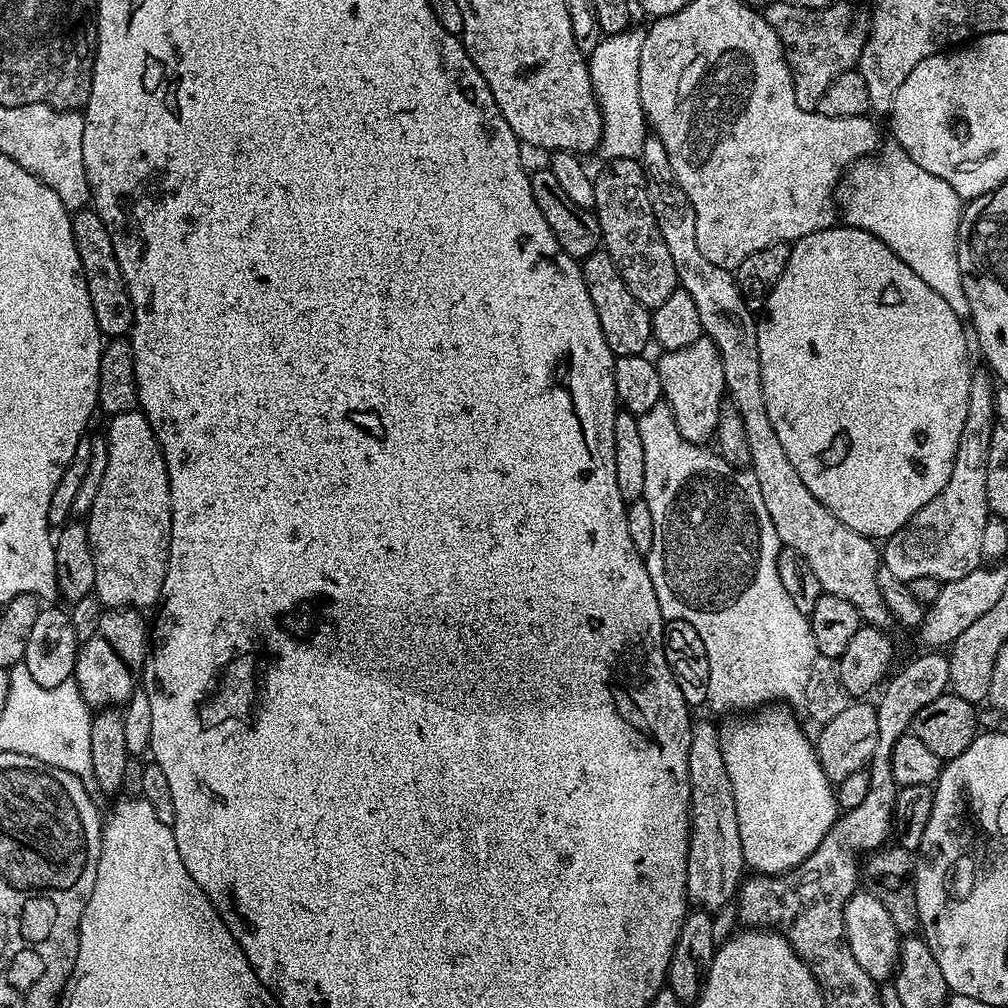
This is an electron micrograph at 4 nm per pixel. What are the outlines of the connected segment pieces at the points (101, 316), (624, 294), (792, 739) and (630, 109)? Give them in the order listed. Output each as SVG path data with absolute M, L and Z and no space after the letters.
M91 207L71 213L74 230L74 246L78 246L78 258L86 278L86 290L90 294L90 306L94 306L94 318L100 327L101 337L124 338L131 333L134 322L134 306L130 294L124 287L124 275L114 254L114 242L102 222L102 218Z
M603 250L591 252L580 264L580 273L586 282L586 294L590 294L594 310L598 310L598 322L602 326L606 346L610 346L613 356L645 355L649 351L648 344L653 343L652 312L644 308L634 294L630 294L626 282L622 282L622 274L614 258Z
M761 707L720 736L726 774L734 786L744 863L762 876L781 876L810 858L838 815L834 784L823 772L813 741L784 708Z
M629 26L613 36L604 36L600 45L587 57L590 82L602 114L602 138L599 155L609 160L634 160L642 154L644 139L650 135L648 120L642 110L638 70L642 62L645 29Z

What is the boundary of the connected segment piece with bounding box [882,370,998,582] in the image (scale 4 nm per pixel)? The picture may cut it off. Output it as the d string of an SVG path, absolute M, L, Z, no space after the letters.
M973 371L970 378L970 406L966 410L966 422L962 426L962 438L958 438L958 454L954 454L954 470L950 470L950 482L942 486L942 490L902 530L888 537L882 544L882 564L894 578L902 581L914 578L934 578L941 582L960 580L982 564L982 530L986 530L986 522L990 518L986 502L986 457L990 455L990 438L997 426L994 398L996 388L991 371Z

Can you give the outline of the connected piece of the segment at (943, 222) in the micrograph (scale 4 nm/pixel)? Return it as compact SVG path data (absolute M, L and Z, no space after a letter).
M899 146L879 149L878 155L856 161L838 185L838 212L849 228L861 228L886 242L934 294L950 305L961 318L970 317L970 302L958 270L956 235L962 201L942 178L922 170Z

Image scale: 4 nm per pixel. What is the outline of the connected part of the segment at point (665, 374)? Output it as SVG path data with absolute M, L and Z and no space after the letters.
M701 334L682 350L664 352L655 365L661 378L663 403L670 406L674 422L686 442L707 445L715 437L720 408L726 402L722 358L718 346L709 336Z

